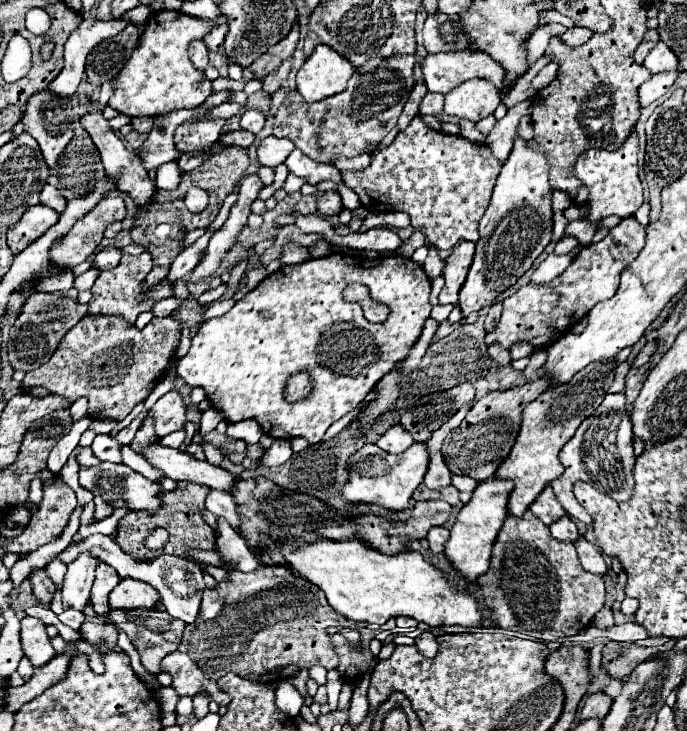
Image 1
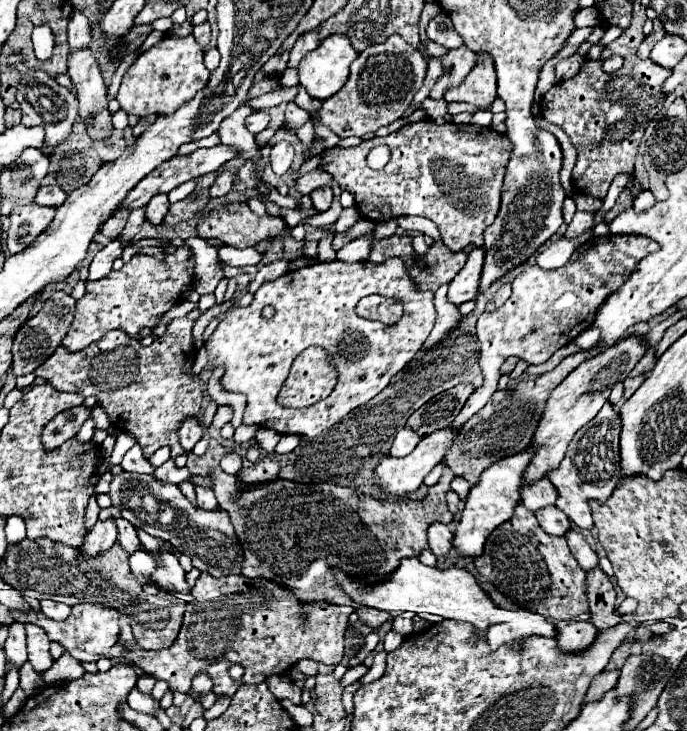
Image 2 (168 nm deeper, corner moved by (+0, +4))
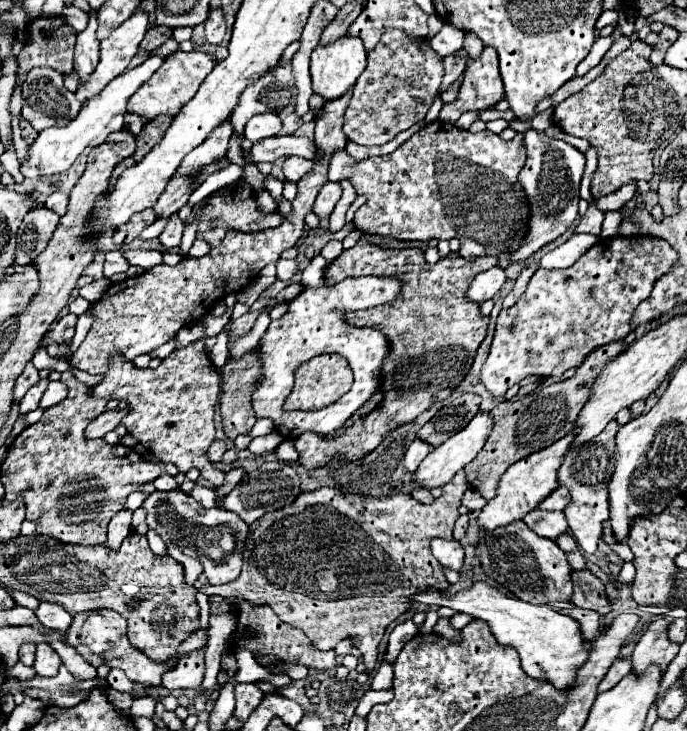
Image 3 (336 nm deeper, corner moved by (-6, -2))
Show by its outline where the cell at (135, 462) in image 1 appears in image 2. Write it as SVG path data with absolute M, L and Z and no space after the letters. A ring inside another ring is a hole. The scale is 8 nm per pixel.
M168 459L164 465L156 467L154 471L154 477L156 479L162 479L162 481L170 481L170 483L182 483L182 481L188 481L190 479L190 471L186 467L178 467L172 459Z

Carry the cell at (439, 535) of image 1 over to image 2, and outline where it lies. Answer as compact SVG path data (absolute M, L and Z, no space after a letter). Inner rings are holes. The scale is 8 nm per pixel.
M432 523L428 527L428 545L436 557L446 555L452 549L452 533L444 523Z

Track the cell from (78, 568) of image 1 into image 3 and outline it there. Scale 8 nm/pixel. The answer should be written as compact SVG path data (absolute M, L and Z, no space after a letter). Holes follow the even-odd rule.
M122 509L112 517L108 525L108 541L106 541L112 549L118 549L120 543L126 539L126 535L130 535L130 521L132 521L132 511L128 509Z

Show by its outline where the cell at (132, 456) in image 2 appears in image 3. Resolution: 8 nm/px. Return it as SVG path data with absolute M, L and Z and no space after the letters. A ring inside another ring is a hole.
M162 475L162 477L158 477L158 479L154 481L154 485L156 485L158 491L176 491L176 489L178 489L178 483L176 483L176 479L174 479L172 475Z

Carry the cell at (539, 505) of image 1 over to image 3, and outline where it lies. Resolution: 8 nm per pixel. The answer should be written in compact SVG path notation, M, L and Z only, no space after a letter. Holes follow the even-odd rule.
M560 485L550 497L546 497L546 501L542 501L542 509L544 511L564 511L568 503L570 503L570 493L564 485Z

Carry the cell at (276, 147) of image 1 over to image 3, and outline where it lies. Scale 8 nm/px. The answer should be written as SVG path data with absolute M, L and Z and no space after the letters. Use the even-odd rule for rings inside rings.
M288 157L284 163L284 175L290 183L298 183L302 179L302 175L310 173L314 167L314 163L306 161L306 159L298 159L298 157Z

